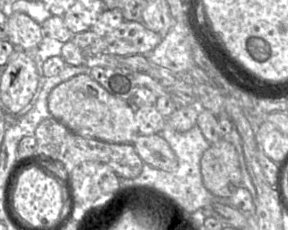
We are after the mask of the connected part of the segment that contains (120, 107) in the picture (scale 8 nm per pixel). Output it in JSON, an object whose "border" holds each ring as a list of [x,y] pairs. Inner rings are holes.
{"border":[[[89,74],[76,75],[54,87],[48,96],[48,109],[52,118],[86,138],[116,144],[133,144],[140,135],[135,108],[130,102],[111,94]]]}

